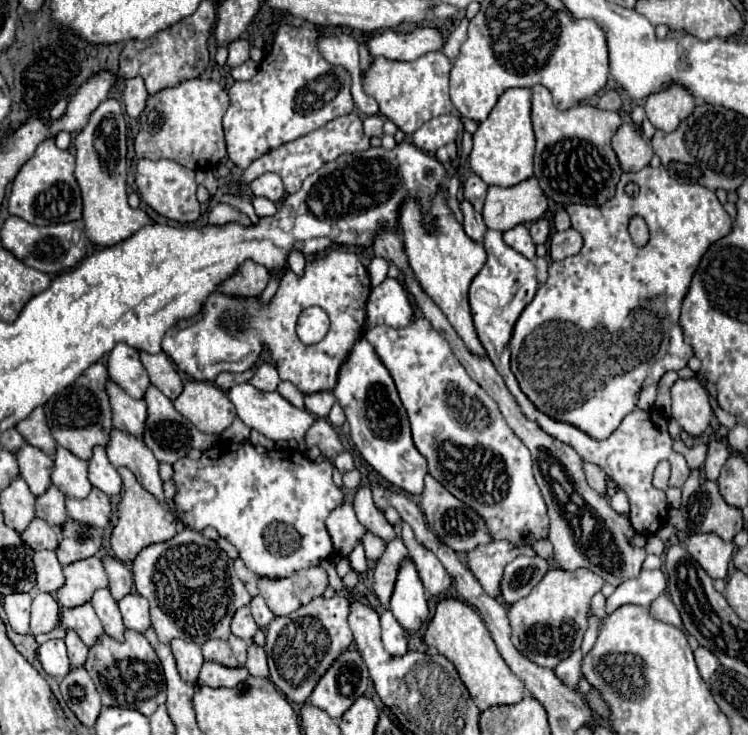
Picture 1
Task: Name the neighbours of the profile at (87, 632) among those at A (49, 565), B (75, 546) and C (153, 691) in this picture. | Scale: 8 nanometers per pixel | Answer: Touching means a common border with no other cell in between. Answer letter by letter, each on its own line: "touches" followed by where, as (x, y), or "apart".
A: apart
B: apart
C: touches (97, 641)

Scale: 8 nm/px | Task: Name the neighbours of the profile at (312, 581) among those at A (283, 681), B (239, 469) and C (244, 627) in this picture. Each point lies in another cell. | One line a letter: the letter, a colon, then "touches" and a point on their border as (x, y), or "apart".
A: touches (299, 607)
B: touches (289, 575)
C: apart

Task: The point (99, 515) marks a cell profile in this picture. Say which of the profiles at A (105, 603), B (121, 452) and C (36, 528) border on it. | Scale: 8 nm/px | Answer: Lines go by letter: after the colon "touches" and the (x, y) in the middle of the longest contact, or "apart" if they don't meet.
A: apart
B: apart
C: apart

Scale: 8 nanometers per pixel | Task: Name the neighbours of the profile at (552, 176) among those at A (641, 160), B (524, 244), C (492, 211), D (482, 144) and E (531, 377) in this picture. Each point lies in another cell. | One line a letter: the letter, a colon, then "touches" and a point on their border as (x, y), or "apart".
A: touches (614, 150)
B: apart
C: touches (541, 189)
D: touches (533, 132)
E: touches (598, 204)

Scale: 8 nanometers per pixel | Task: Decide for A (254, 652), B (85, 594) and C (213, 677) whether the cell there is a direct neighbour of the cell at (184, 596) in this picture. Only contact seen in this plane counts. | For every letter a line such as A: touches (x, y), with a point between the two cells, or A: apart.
A: apart
B: apart
C: apart

